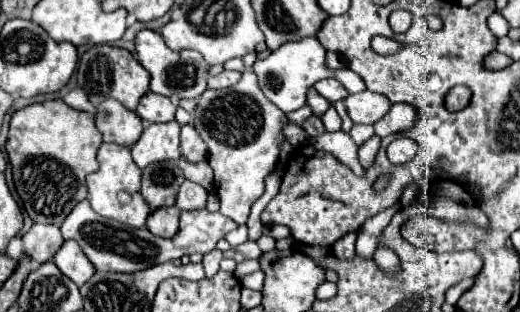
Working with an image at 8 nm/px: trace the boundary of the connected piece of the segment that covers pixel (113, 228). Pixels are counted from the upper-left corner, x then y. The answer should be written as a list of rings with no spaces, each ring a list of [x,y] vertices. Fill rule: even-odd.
[[[84,199],[62,223],[62,235],[64,239],[74,239],[84,255],[90,259],[90,263],[96,267],[96,271],[112,271],[112,273],[136,273],[142,269],[148,269],[158,263],[168,263],[174,261],[182,255],[192,255],[192,253],[210,253],[216,243],[236,229],[238,225],[222,215],[220,211],[212,213],[208,209],[196,209],[196,211],[182,211],[180,213],[180,229],[172,239],[162,239],[152,235],[148,229],[132,229],[128,225],[122,225],[118,221],[106,219],[94,209],[90,209],[90,201]]]

